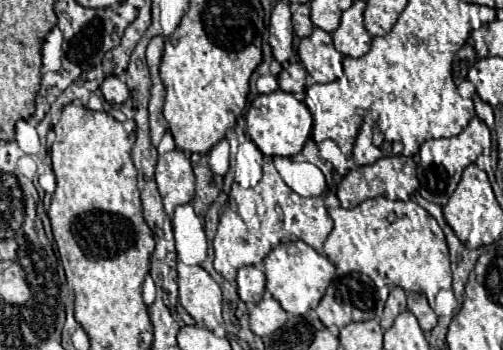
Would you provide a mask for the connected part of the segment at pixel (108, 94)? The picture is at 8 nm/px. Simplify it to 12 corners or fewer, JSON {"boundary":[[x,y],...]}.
{"boundary":[[119,76],[101,84],[105,100],[115,106],[129,98],[129,88]]}

